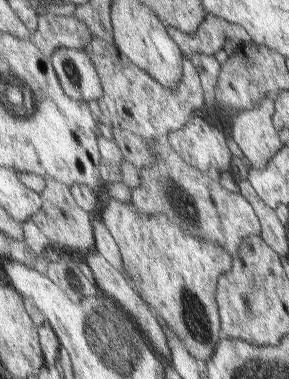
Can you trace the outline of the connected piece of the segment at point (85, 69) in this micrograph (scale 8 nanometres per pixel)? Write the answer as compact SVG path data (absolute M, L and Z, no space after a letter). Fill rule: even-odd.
M62 47L51 57L54 68L58 71L59 82L66 94L75 101L90 102L104 96L95 62L90 60L86 51Z

